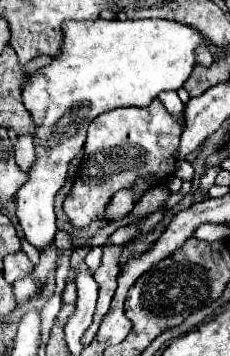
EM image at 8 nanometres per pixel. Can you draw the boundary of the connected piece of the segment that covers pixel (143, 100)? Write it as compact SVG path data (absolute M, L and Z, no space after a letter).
M167 19L65 21L61 25L61 31L63 31L63 45L59 55L53 57L53 61L43 69L27 75L21 91L25 109L31 113L37 131L33 139L35 161L29 169L27 183L17 193L17 219L19 225L23 227L25 239L37 249L53 241L53 231L55 231L53 199L55 193L65 183L69 161L83 149L89 123L97 115L107 113L111 109L147 107L161 91L183 87L195 65L195 47L199 43L205 43L201 33L195 31L193 27Z

